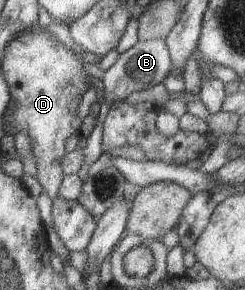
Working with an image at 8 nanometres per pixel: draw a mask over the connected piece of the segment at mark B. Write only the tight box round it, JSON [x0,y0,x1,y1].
[100,40,170,105]

